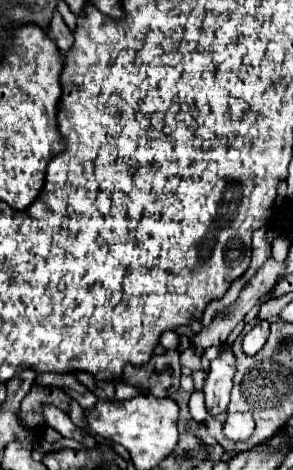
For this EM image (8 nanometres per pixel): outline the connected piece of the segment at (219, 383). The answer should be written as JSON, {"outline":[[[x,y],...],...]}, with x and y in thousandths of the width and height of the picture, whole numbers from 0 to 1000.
{"outline":[[[782,732],[754,736],[754,753],[720,770],[720,791],[700,804],[700,864],[713,881],[761,881],[782,860],[788,813],[809,787],[809,762]]]}

